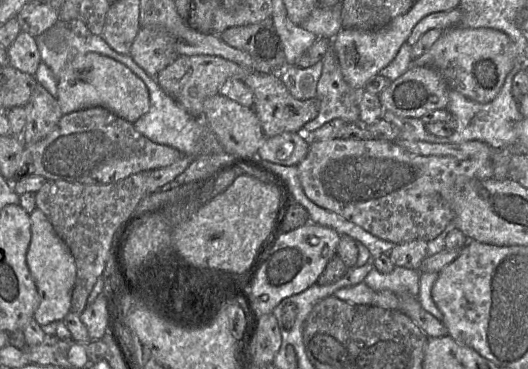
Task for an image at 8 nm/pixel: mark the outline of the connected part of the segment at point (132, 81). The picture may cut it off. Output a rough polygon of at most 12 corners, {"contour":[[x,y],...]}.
{"contour":[[88,52],[57,78],[63,115],[103,107],[136,122],[147,87],[126,65]]}

